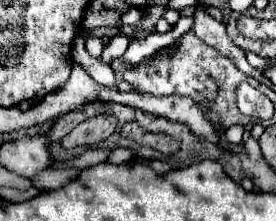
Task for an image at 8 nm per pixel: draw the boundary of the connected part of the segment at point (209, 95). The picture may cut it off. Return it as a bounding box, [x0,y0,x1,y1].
[125,30,251,130]

